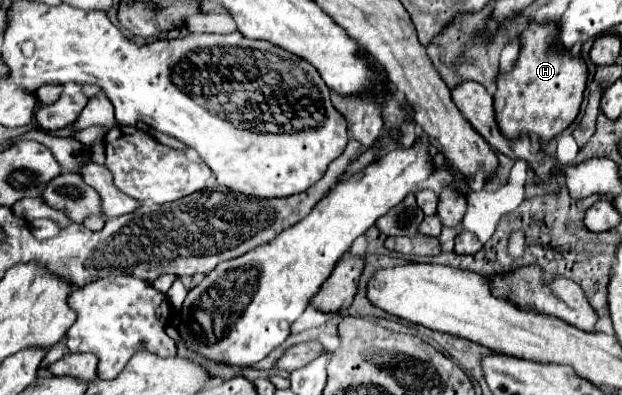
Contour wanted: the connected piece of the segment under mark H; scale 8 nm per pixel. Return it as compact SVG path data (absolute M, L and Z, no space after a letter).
M529 23L521 33L521 55L511 73L497 77L495 119L507 139L519 139L523 133L549 143L563 133L579 113L587 81L587 65L581 57L567 57L567 51L557 49L557 23Z

